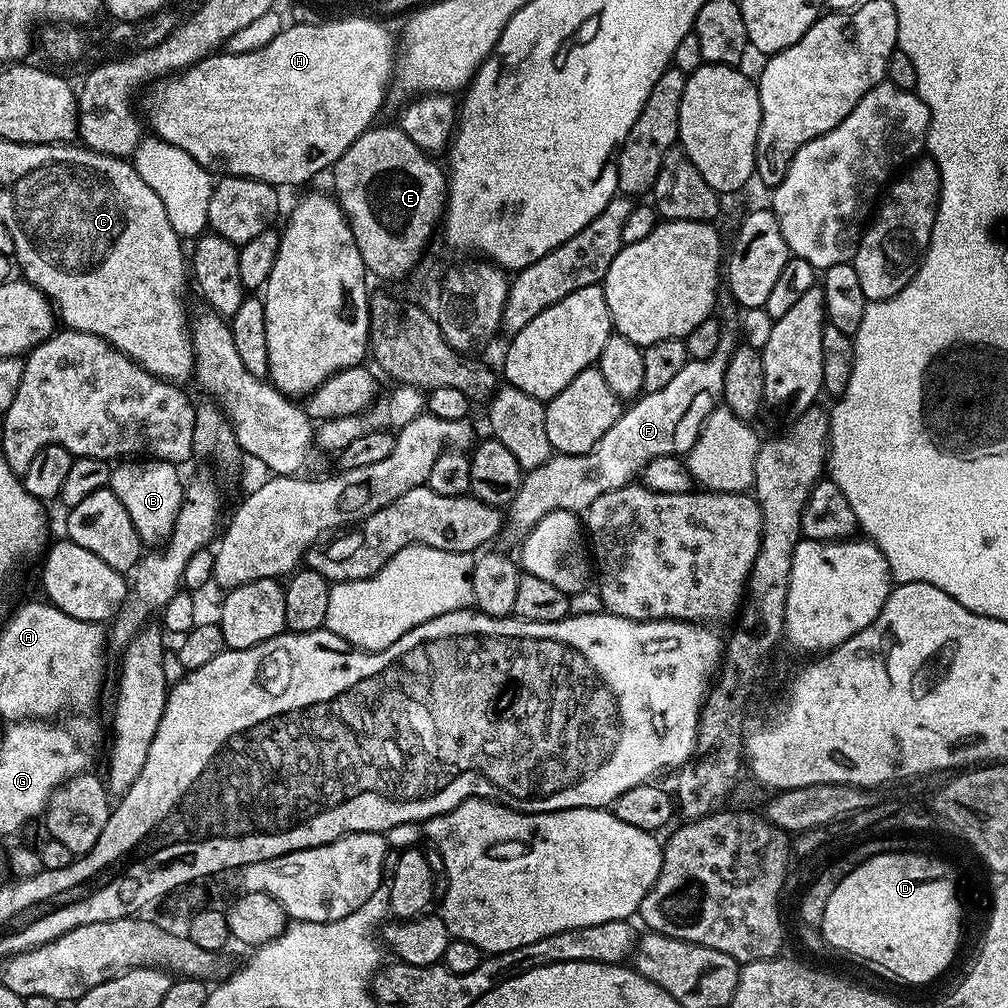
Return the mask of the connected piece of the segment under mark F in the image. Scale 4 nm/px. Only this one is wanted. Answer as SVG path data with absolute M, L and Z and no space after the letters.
M725 330L718 342L718 350L714 350L714 354L710 354L710 358L689 359L688 364L682 366L682 371L665 388L644 392L639 398L633 399L621 411L618 422L614 422L614 426L610 426L610 430L606 430L606 434L602 434L600 441L586 454L577 456L553 454L545 464L527 472L518 494L512 499L512 503L507 505L507 527L509 524L514 531L520 532L519 534L527 534L544 515L550 514L551 511L587 513L594 498L598 498L610 490L625 488L626 485L633 483L654 458L659 456L683 457L700 437L700 431L708 415L721 403L724 394L726 366L737 346L737 341L732 341L732 332Z

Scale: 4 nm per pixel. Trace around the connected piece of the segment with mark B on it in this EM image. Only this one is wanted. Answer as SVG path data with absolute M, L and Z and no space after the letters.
M151 458L144 461L126 460L112 468L111 490L118 494L118 502L126 507L143 545L159 546L168 539L173 530L186 487L179 472L177 465Z

